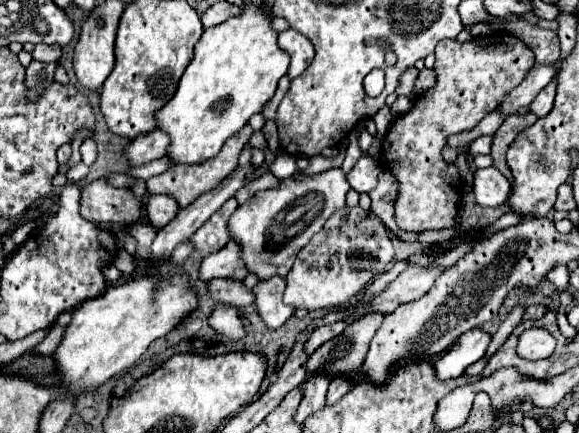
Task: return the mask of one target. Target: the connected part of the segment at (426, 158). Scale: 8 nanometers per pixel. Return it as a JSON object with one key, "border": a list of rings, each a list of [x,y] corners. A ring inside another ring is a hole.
{"border":[[[498,30],[482,38],[472,38],[466,44],[460,44],[458,40],[442,40],[438,42],[434,54],[436,54],[434,70],[438,74],[436,84],[430,90],[422,92],[416,98],[414,106],[406,114],[402,114],[402,118],[396,118],[382,146],[382,166],[392,170],[392,174],[396,174],[400,182],[398,198],[394,202],[396,224],[402,230],[412,230],[412,232],[440,230],[456,224],[456,214],[460,204],[460,172],[456,164],[448,164],[442,158],[442,148],[446,144],[446,138],[454,132],[474,128],[486,114],[498,108],[502,98],[510,90],[514,90],[534,66],[534,52],[530,50],[530,46],[524,44],[520,38],[508,34],[506,30]]]}

